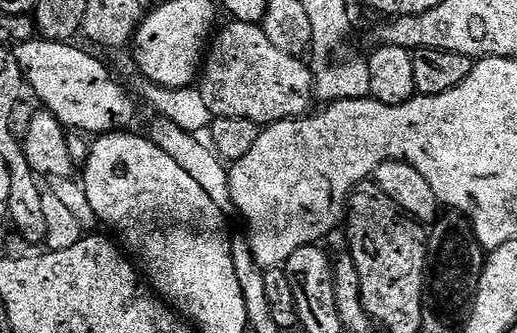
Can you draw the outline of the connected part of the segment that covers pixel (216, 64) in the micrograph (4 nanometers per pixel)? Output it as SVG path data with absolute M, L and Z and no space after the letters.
M231 19L213 33L208 47L204 52L204 63L200 68L200 75L196 80L196 87L208 105L211 117L239 116L241 120L249 120L255 125L262 126L267 123L266 108L275 108L278 114L294 114L306 104L306 99L312 96L312 72L297 60L293 51L285 52L280 46L272 46L268 42L268 34L257 24L240 22Z

